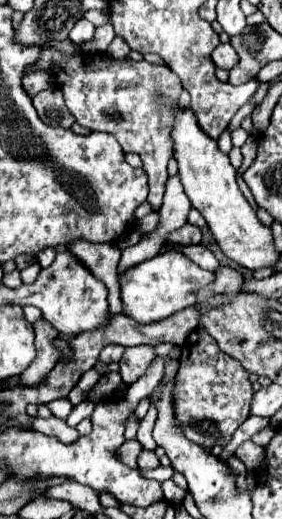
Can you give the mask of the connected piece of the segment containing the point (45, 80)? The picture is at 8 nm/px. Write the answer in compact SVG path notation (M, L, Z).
M36 70L36 72L26 74L22 82L24 82L24 90L26 90L32 98L34 98L38 92L42 92L42 90L54 86L50 72L44 72L44 70Z

